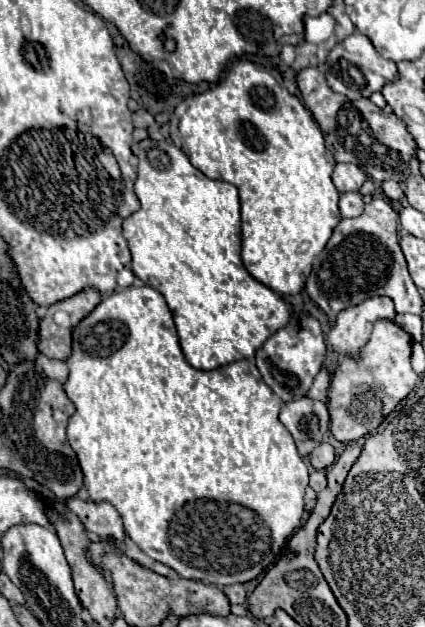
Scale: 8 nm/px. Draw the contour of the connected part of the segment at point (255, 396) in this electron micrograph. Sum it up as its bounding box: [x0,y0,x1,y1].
[64,286,308,586]

